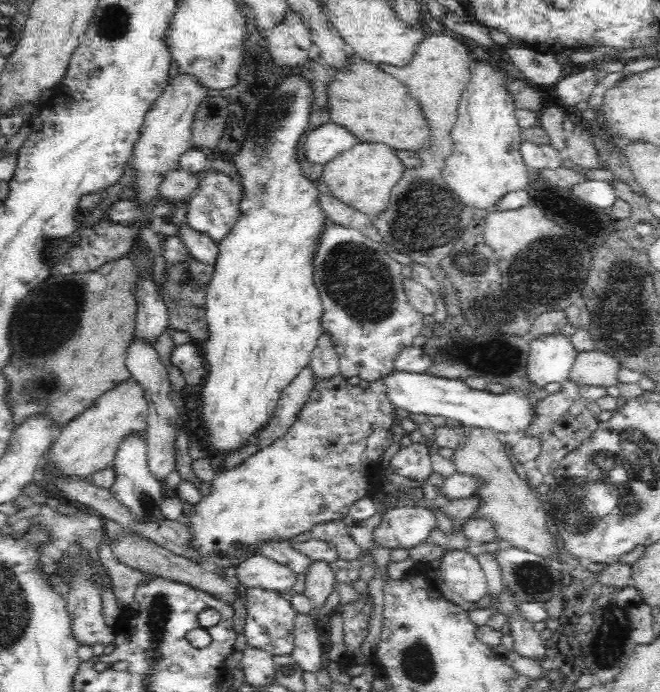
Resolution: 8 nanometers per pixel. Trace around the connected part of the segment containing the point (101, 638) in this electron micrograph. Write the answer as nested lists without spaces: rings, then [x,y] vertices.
[[[74,580],[64,600],[64,609],[70,618],[70,632],[78,646],[92,648],[96,644],[110,646],[116,640],[114,628],[106,625],[102,597],[91,584]]]

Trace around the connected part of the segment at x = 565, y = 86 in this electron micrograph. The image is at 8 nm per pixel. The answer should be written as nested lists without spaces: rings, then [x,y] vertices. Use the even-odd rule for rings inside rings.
[[[583,67],[578,73],[569,75],[556,83],[556,92],[562,104],[573,105],[580,101],[588,101],[590,93],[598,84],[599,79],[593,69]]]

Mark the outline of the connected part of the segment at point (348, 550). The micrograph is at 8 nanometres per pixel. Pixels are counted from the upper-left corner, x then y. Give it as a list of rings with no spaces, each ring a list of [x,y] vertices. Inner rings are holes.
[[[344,520],[332,521],[314,526],[310,533],[315,540],[324,542],[336,549],[341,560],[352,560],[360,554],[360,548],[354,538],[350,536],[350,530]]]

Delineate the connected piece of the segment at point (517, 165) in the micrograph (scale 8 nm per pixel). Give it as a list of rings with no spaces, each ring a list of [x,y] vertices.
[[[474,66],[457,108],[451,131],[452,154],[446,159],[442,176],[464,206],[484,212],[500,211],[507,193],[526,188],[530,177],[519,151],[520,127],[513,115],[511,98],[503,89],[504,75],[492,67]]]

